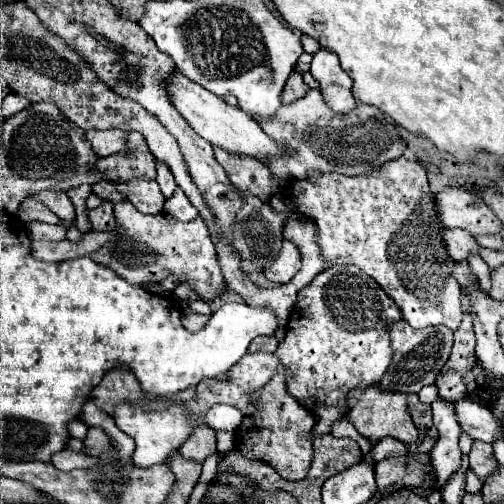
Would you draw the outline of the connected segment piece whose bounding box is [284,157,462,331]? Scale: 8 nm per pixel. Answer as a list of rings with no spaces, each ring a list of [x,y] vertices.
[[[400,157],[380,167],[380,171],[372,171],[372,175],[312,175],[312,179],[306,181],[292,181],[290,193],[284,193],[284,197],[292,199],[296,211],[314,219],[318,225],[318,243],[322,255],[328,261],[328,267],[348,263],[358,265],[364,273],[376,279],[376,283],[398,303],[402,317],[414,329],[428,325],[446,325],[454,331],[460,325],[460,285],[452,275],[456,261],[446,251],[446,243],[442,239],[444,225],[440,223],[436,199],[430,191],[424,165]]]

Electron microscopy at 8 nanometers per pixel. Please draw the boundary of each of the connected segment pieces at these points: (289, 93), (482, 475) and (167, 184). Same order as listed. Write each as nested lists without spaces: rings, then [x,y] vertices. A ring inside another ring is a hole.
[[[292,73],[286,81],[286,87],[284,87],[284,93],[282,93],[282,103],[294,103],[294,101],[302,99],[308,91],[310,91],[310,87],[302,81],[302,75]]]
[[[474,441],[472,451],[470,451],[470,469],[478,475],[478,479],[486,481],[490,475],[494,475],[498,471],[496,465],[496,457],[492,451],[492,445],[482,443],[482,441]]]
[[[158,163],[158,177],[156,177],[156,183],[160,185],[160,191],[162,195],[168,199],[172,197],[174,189],[176,189],[176,183],[172,179],[172,173],[168,171],[168,167],[164,167],[164,163]]]

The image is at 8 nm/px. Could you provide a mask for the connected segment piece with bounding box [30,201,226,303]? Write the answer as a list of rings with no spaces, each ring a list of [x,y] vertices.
[[[116,203],[116,227],[110,231],[88,231],[80,241],[32,241],[30,253],[38,261],[62,263],[68,259],[90,257],[94,263],[110,267],[118,277],[128,283],[146,283],[146,281],[164,281],[166,273],[176,275],[180,283],[186,283],[194,293],[210,303],[226,291],[226,283],[216,259],[216,249],[210,241],[204,221],[182,223],[168,213],[142,215],[132,203]]]

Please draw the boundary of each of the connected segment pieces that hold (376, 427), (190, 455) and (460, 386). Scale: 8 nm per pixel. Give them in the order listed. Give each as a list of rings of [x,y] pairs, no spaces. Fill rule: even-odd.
[[[374,385],[368,387],[356,387],[350,395],[350,411],[346,419],[358,429],[360,435],[368,437],[372,443],[390,435],[394,439],[400,439],[402,443],[416,443],[418,441],[418,429],[410,417],[408,409],[408,395],[398,391],[386,391]]]
[[[204,425],[196,427],[196,431],[186,439],[184,447],[180,447],[180,455],[196,463],[204,463],[206,457],[214,453],[216,453],[216,433]]]
[[[448,373],[444,377],[438,377],[436,379],[436,387],[438,387],[440,397],[444,397],[448,401],[460,401],[460,399],[466,397],[464,381],[456,373]]]

